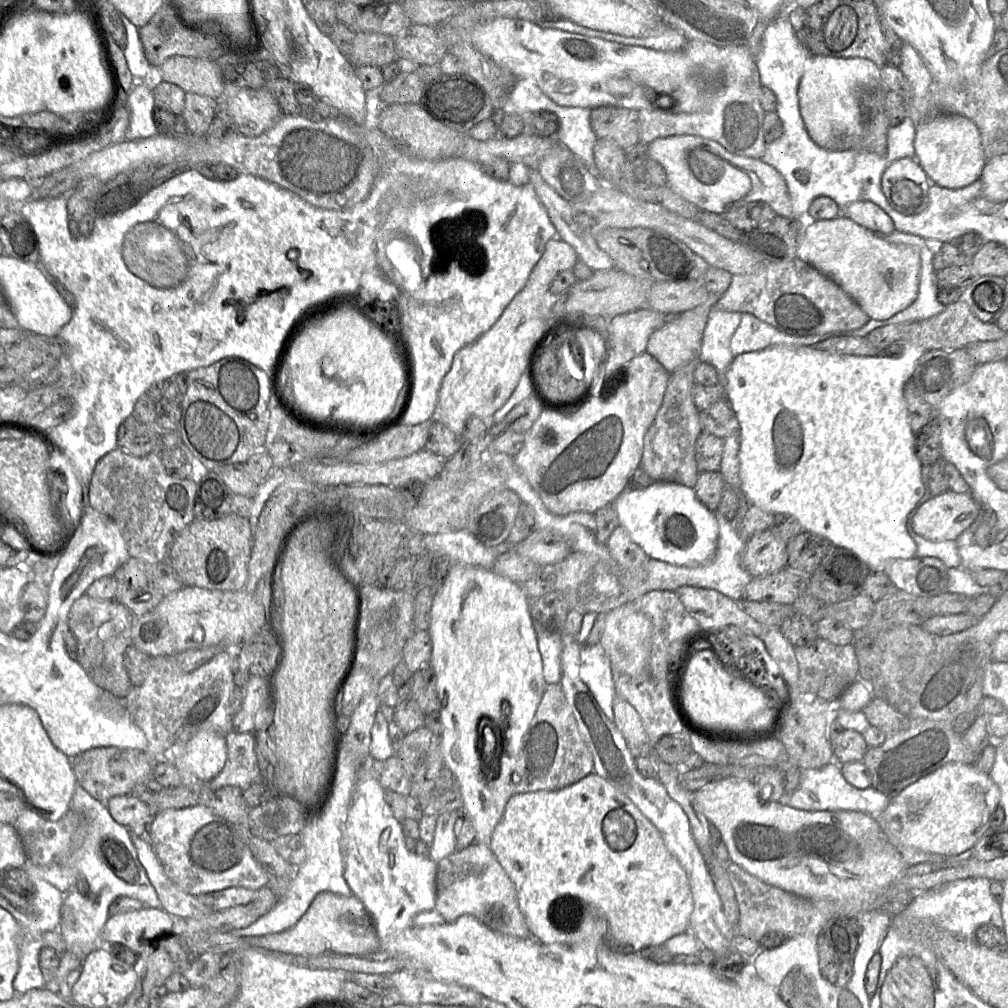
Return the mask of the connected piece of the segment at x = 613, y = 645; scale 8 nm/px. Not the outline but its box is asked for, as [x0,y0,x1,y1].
[600,604,652,676]

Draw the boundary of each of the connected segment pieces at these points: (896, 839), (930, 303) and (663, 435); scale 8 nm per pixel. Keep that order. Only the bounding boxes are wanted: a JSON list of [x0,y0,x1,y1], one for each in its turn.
[[877,762,1000,856],[785,230,946,347],[639,359,703,488]]

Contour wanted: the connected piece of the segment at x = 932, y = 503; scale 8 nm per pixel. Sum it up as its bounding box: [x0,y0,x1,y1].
[911,491,977,541]

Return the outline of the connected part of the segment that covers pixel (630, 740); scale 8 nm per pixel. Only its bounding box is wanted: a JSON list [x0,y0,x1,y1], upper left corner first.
[613,695,649,757]

